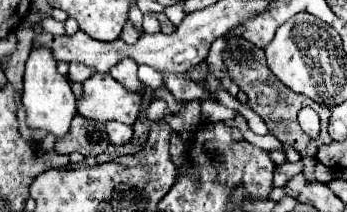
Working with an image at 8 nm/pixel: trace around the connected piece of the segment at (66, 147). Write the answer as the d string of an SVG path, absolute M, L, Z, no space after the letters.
M73 117L71 131L63 139L55 141L55 151L61 155L81 153L81 155L99 155L109 147L105 123L97 123L85 117Z

